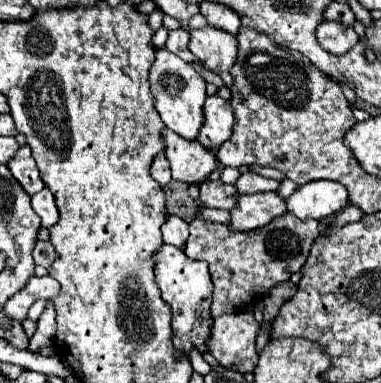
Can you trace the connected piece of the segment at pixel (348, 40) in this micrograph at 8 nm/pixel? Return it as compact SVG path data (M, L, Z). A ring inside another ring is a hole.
M325 21L317 27L317 41L325 51L333 55L343 55L359 41L359 35L353 27L343 29L339 21Z

